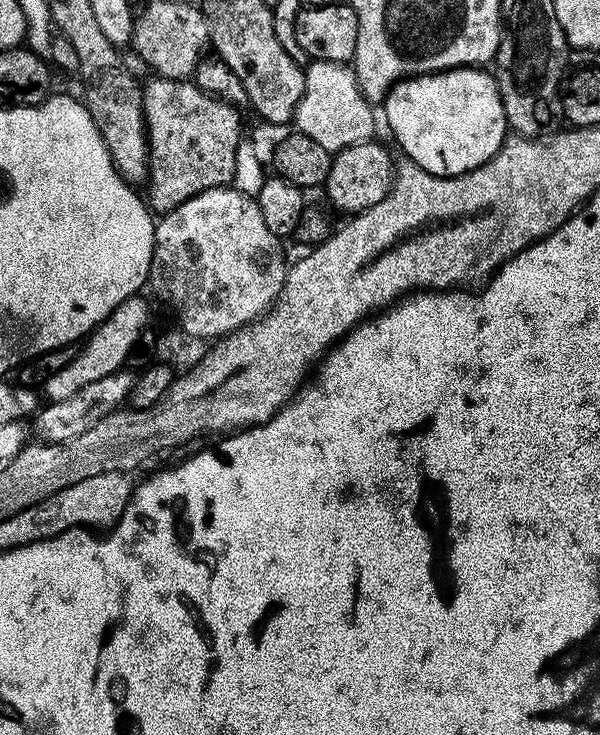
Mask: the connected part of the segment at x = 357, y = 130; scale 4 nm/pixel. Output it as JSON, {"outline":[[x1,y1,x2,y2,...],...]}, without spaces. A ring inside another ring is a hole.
{"outline":[[312,60,304,74,304,93,296,107,294,128,335,154,351,144,373,139,372,108,358,86,355,71,348,64]]}

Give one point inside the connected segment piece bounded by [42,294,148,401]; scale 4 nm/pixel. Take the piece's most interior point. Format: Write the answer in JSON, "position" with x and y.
{"position":[105,351]}

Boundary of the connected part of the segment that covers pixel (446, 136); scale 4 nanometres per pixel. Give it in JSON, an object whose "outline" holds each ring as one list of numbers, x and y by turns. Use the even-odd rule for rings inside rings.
{"outline":[[480,66,397,80,382,107,403,155,435,176,461,176,482,166,503,146,510,132,495,75]]}

